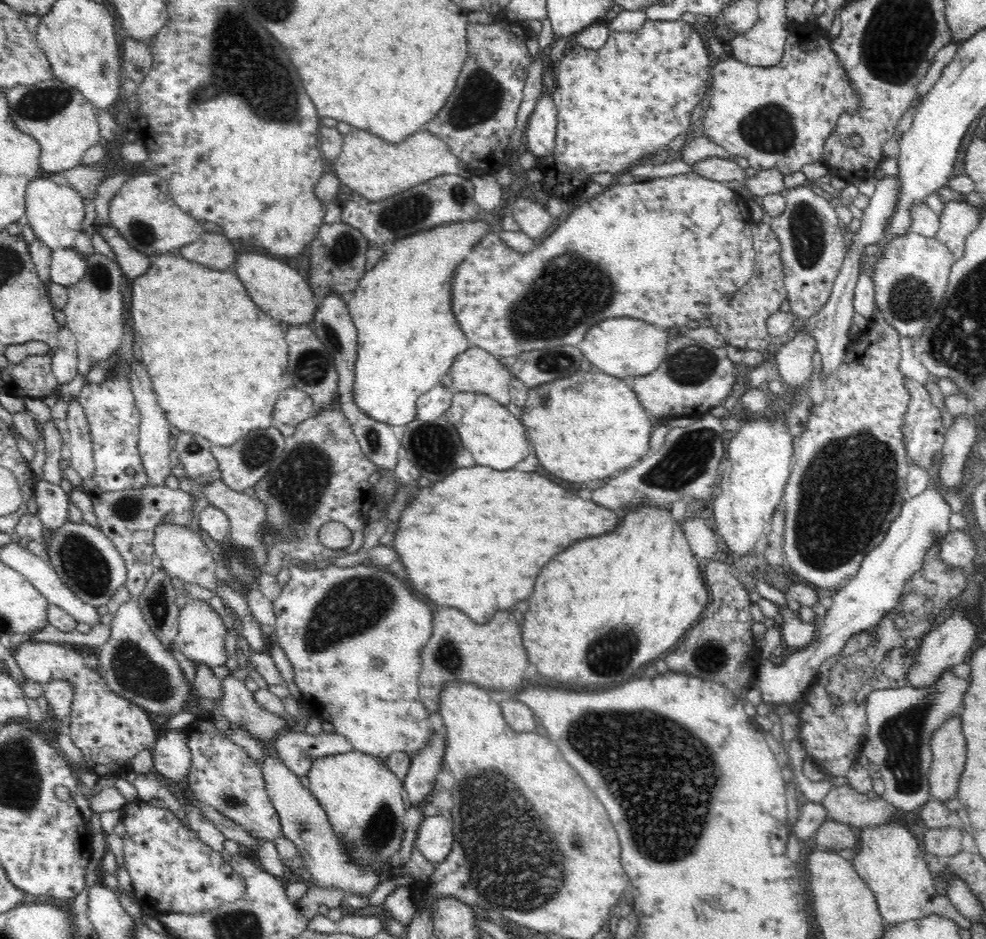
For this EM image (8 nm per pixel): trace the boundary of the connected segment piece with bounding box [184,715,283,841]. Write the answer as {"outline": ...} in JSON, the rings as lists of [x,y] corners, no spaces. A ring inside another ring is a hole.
{"outline":[[[197,716],[184,733],[188,735],[186,743],[192,751],[192,764],[186,782],[196,799],[208,807],[212,806],[257,840],[275,841],[280,837],[283,834],[281,822],[267,793],[260,766],[241,746],[224,736],[213,725],[210,716]]]}

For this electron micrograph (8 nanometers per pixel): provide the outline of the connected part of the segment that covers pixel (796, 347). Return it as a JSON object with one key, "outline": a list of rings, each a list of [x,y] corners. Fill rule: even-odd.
{"outline":[[[800,330],[796,337],[775,354],[776,368],[790,388],[804,388],[812,374],[812,357],[817,352],[816,341],[808,331]]]}

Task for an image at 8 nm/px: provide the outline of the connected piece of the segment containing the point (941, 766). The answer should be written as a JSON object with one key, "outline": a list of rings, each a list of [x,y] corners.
{"outline":[[[959,714],[950,717],[932,734],[932,766],[930,766],[930,794],[943,804],[957,798],[960,776],[966,766],[966,738],[962,733]]]}

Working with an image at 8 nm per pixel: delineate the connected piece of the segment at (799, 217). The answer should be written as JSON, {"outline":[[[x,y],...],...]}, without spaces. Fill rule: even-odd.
{"outline":[[[809,184],[786,190],[786,208],[780,216],[772,218],[771,229],[779,238],[781,244],[781,261],[785,274],[784,284],[787,290],[787,300],[791,306],[791,312],[798,319],[810,319],[816,312],[828,302],[832,284],[838,276],[838,270],[842,268],[842,260],[846,254],[846,240],[844,230],[838,227],[838,215],[830,201],[827,201],[817,191],[812,191]]]}

